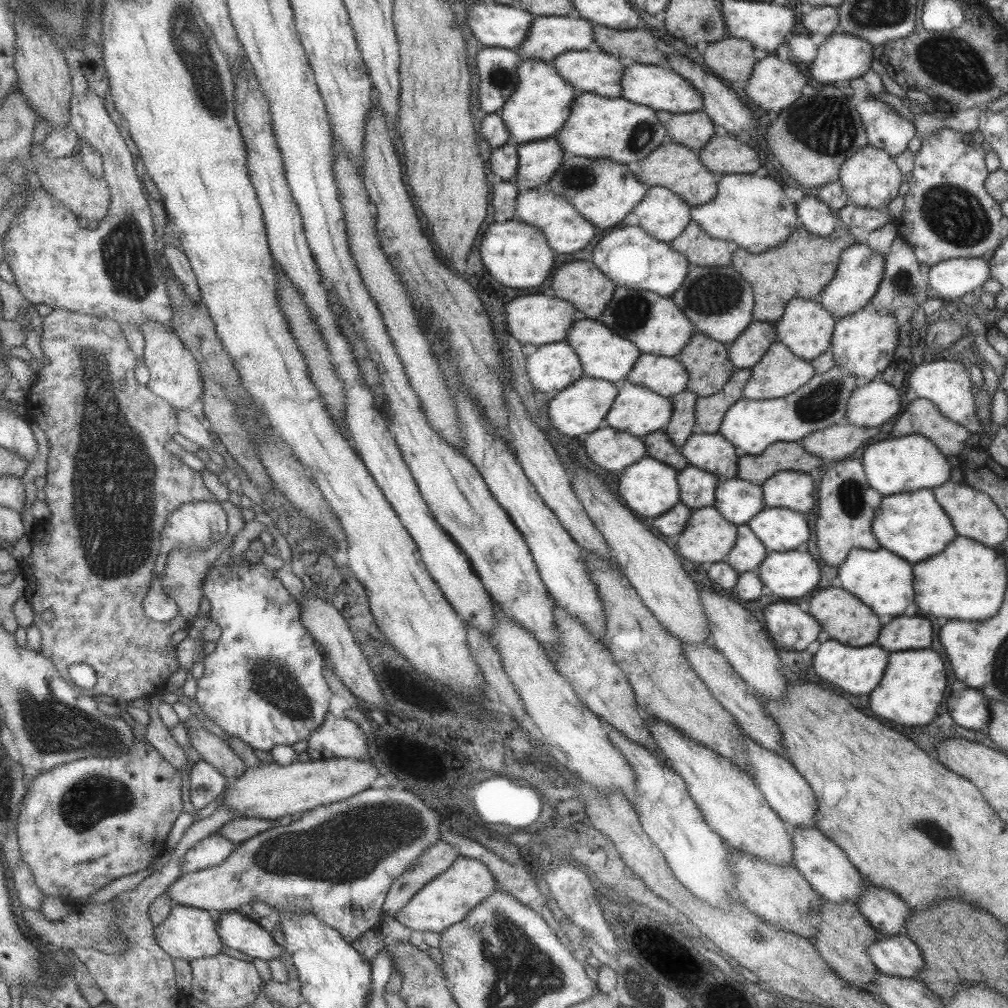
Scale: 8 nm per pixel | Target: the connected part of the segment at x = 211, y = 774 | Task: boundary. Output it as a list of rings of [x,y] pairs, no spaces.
[[[202,758],[194,764],[189,779],[190,798],[196,810],[211,804],[219,794],[223,794],[230,781],[215,766]]]

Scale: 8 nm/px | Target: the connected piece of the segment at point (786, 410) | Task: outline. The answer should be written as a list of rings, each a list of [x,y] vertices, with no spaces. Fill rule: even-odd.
[[[833,366],[825,372],[815,373],[803,386],[783,397],[767,400],[741,398],[725,411],[718,433],[736,448],[739,455],[758,455],[771,443],[799,442],[810,432],[833,425],[847,425],[846,404],[855,389],[853,382],[855,376]]]

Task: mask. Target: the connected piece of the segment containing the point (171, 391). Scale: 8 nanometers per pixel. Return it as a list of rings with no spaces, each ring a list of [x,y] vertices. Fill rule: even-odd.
[[[147,321],[141,327],[146,338],[146,351],[143,358],[151,374],[151,379],[147,383],[148,387],[157,396],[170,401],[179,410],[188,409],[193,402],[201,401],[205,388],[202,370],[199,361],[179,338],[179,335],[160,322]]]

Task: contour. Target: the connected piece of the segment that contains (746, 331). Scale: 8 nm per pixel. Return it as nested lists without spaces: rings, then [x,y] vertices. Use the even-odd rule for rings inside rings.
[[[751,321],[730,344],[726,353],[735,369],[755,366],[771,343],[776,341],[773,323]]]

